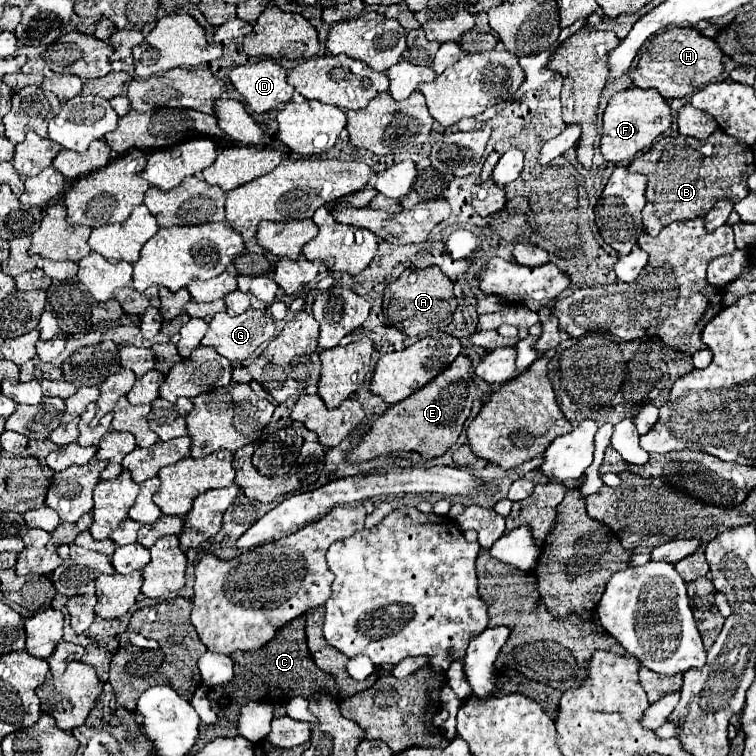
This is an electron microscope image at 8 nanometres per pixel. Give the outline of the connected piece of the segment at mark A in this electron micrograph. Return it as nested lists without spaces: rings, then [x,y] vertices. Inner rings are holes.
[[[433,265],[427,269],[405,271],[383,293],[383,319],[385,325],[399,329],[407,337],[419,337],[445,329],[457,309],[457,297],[453,295],[453,283],[443,271]]]

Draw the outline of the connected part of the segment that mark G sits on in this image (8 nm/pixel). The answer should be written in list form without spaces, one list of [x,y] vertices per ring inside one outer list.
[[[247,309],[241,315],[229,315],[229,313],[217,313],[211,321],[209,321],[209,329],[205,333],[205,337],[201,339],[201,345],[205,347],[213,347],[219,355],[223,355],[229,361],[243,361],[247,357],[251,357],[265,341],[269,341],[275,333],[275,321],[273,317],[269,317],[265,311],[257,311],[257,309]]]

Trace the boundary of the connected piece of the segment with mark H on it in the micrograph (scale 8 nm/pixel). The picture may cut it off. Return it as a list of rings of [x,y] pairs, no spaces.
[[[669,29],[657,33],[649,39],[643,49],[635,69],[629,71],[629,77],[639,89],[655,89],[663,99],[685,97],[689,93],[699,91],[703,85],[711,83],[723,73],[723,53],[717,43],[709,37],[703,37],[695,29]]]

